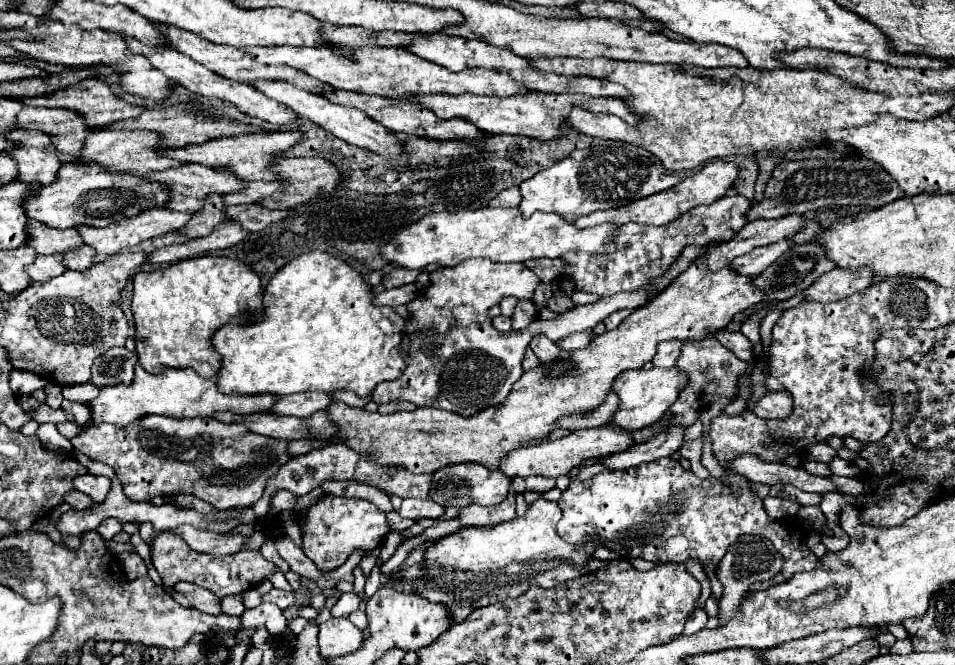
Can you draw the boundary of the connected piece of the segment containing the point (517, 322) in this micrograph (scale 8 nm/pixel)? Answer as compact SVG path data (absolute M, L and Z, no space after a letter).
M520 301L512 315L512 329L524 329L537 317L537 307L530 301Z

